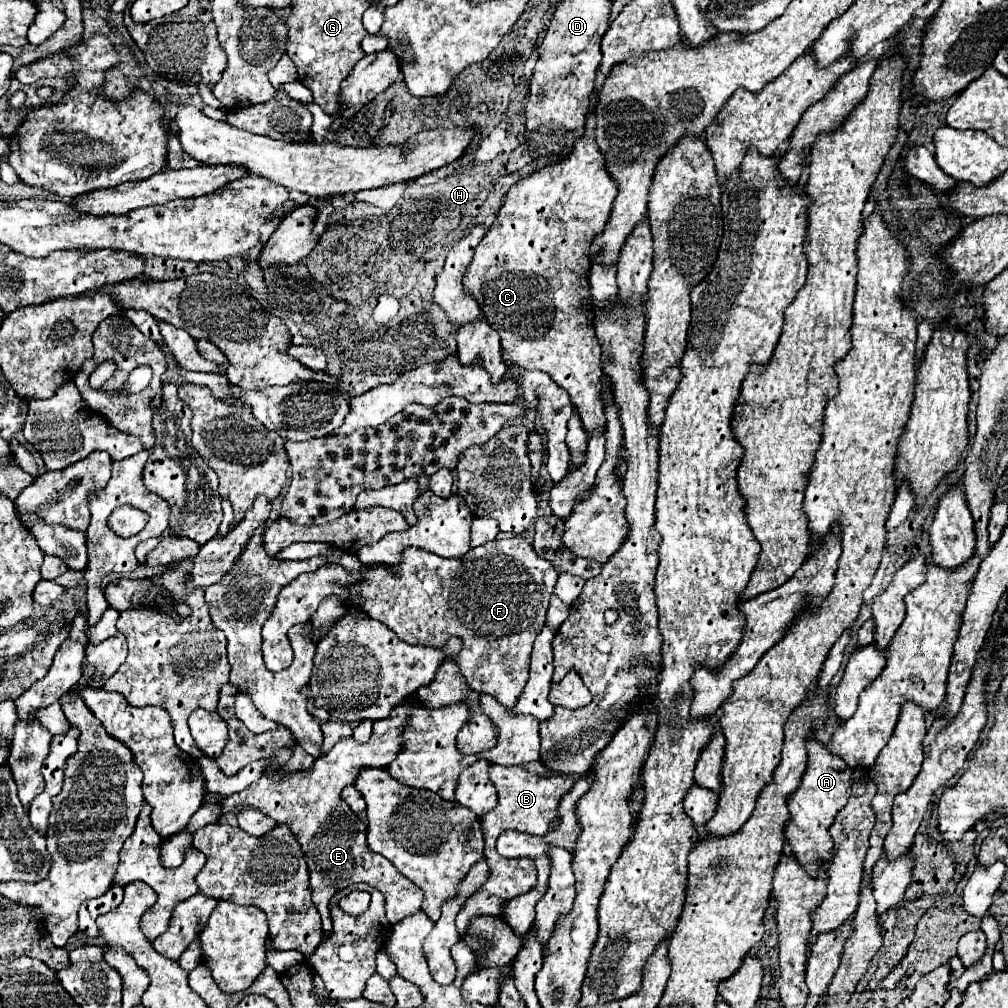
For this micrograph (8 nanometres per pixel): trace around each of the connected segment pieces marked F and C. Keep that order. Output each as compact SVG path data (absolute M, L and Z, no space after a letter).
M514 537L500 541L496 539L476 549L470 549L460 559L444 559L434 553L408 547L402 555L402 563L396 565L396 573L398 575L392 575L384 565L366 565L358 573L348 573L340 565L324 565L314 573L298 575L290 585L282 587L276 607L262 627L262 653L266 667L270 671L282 671L290 667L294 655L288 651L286 631L292 625L308 623L322 599L326 599L328 595L336 595L344 601L348 609L366 611L370 619L378 619L380 623L390 627L404 643L410 645L426 645L438 649L448 641L448 637L462 637L464 647L454 657L458 661L460 673L466 677L468 687L478 693L492 695L504 707L514 707L524 691L532 643L546 623L546 611L558 579L552 563L538 557L524 537Z
M594 109L586 115L586 123L584 123L584 135L582 139L578 139L578 143L574 143L574 151L568 155L568 159L564 159L562 163L556 163L554 167L544 167L540 171L534 171L532 175L528 177L522 177L516 185L510 187L498 215L496 215L496 221L492 223L492 227L488 229L486 237L480 241L480 245L476 247L476 253L474 253L474 259L466 271L466 277L464 277L464 285L466 289L476 297L486 321L498 331L500 339L502 339L502 357L506 363L512 363L512 365L518 365L526 371L544 371L550 375L550 379L566 389L566 393L570 395L572 399L572 405L578 409L578 415L584 423L584 429L588 433L594 433L594 431L600 431L604 433L606 429L606 419L604 419L604 405L602 405L602 399L600 399L600 375L602 375L602 369L600 369L600 343L594 335L594 307L592 307L592 297L590 297L590 283L588 283L588 271L590 271L590 239L594 235L600 235L602 233L602 227L606 225L606 219L612 211L612 203L616 199L616 193L618 193L618 185L614 183L614 179L610 177L610 173L606 171L606 159L604 155L600 153L600 147L596 145L596 139L594 139L594 127L596 127L596 119L594 119Z

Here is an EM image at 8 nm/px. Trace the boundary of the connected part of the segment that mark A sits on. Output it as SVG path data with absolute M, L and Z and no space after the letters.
M810 739L806 747L808 747L808 769L802 777L802 785L788 799L788 809L792 819L786 827L786 839L790 843L796 861L804 867L804 871L808 875L818 877L822 871L826 871L826 865L830 863L832 837L828 829L834 823L836 811L840 811L844 803L848 803L850 799L852 769L838 755L822 747L818 741Z

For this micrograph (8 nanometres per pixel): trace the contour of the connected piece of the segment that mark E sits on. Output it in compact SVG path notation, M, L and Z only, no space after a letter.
M406 703L394 707L388 719L380 719L378 723L374 723L374 733L368 743L362 745L354 741L354 737L340 739L330 753L316 759L312 769L288 775L282 781L262 777L238 795L222 801L222 813L242 807L254 807L274 821L290 825L290 829L296 833L298 843L302 845L308 863L312 901L322 915L324 937L332 931L330 899L336 891L342 891L354 883L368 883L386 897L386 917L392 925L420 911L422 891L402 873L398 873L388 859L368 849L366 823L340 799L340 791L346 785L354 783L362 767L384 769L390 765L390 761L394 761L394 755L398 755L398 747L402 747L402 723L406 723Z

